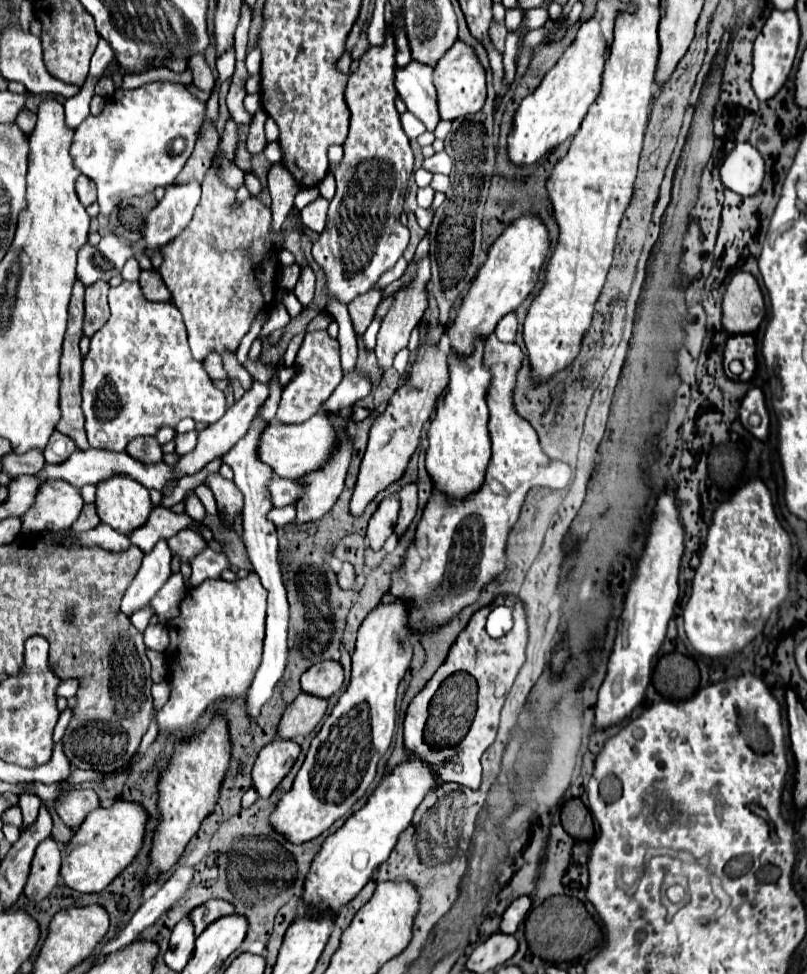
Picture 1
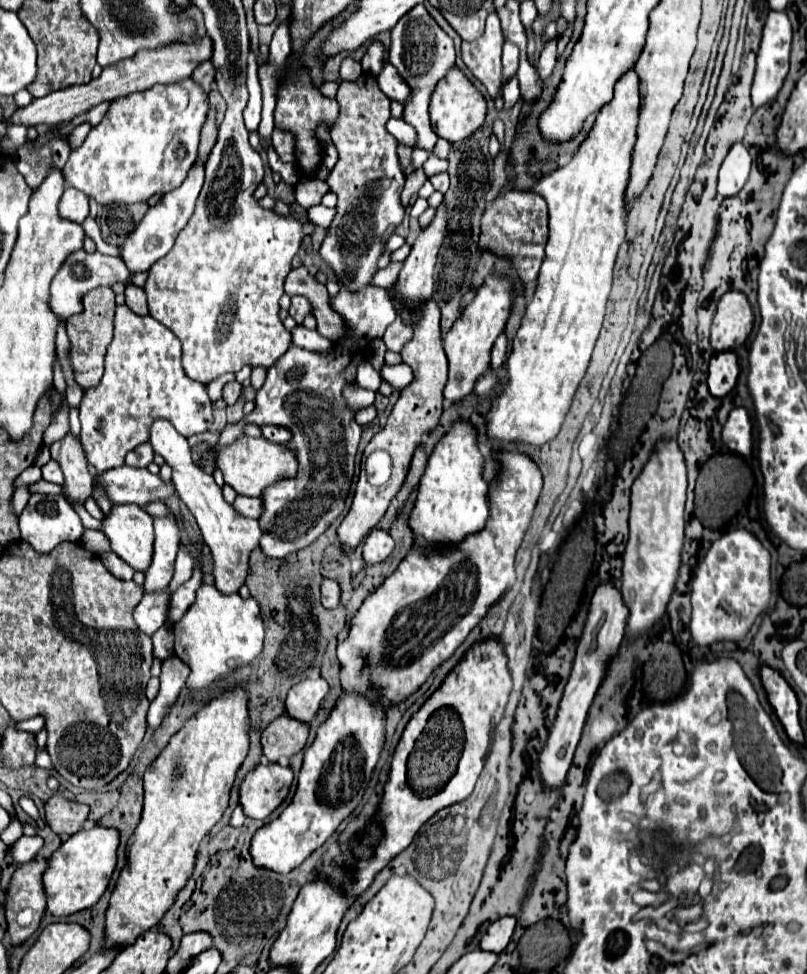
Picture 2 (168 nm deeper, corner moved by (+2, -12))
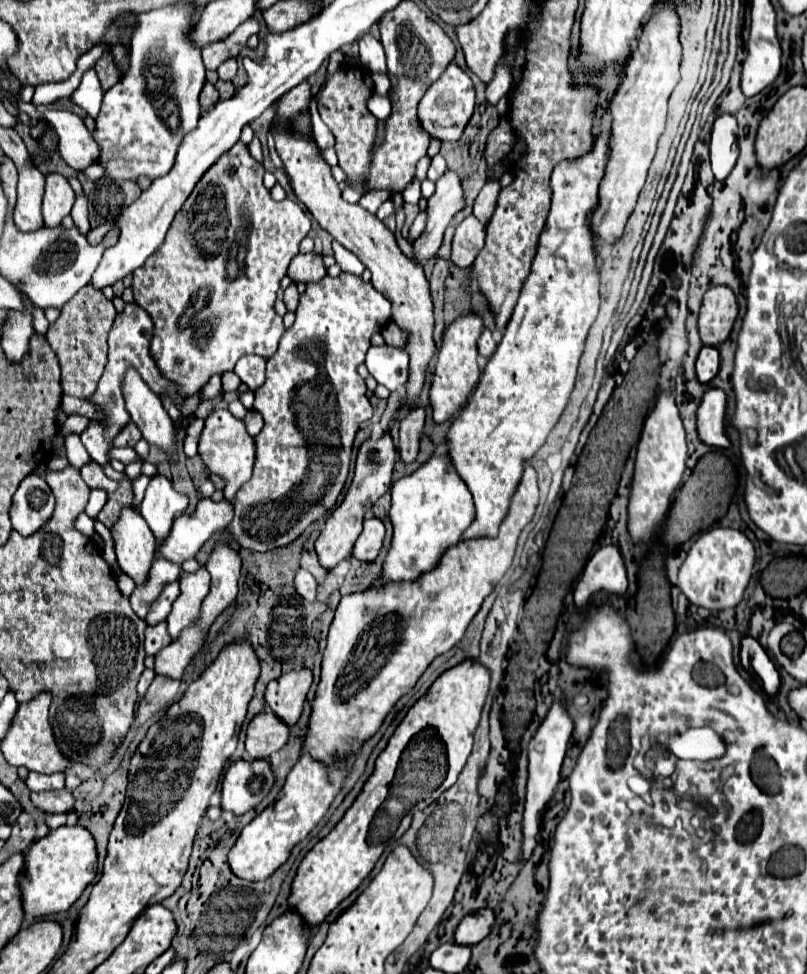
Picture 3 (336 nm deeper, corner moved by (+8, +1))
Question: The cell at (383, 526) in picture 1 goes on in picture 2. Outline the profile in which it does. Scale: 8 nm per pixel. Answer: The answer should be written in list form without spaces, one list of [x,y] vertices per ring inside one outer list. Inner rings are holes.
[[[373,529],[363,543],[363,559],[367,565],[377,565],[385,561],[393,551],[393,539],[383,529]]]

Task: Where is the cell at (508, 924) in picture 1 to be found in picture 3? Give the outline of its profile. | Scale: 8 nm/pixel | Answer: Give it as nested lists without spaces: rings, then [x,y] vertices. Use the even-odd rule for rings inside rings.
[[[489,908],[477,910],[475,914],[469,914],[467,918],[463,918],[463,922],[459,924],[459,928],[455,932],[455,942],[465,944],[465,946],[479,944],[483,938],[489,936],[493,924],[495,924],[493,910],[489,910]]]

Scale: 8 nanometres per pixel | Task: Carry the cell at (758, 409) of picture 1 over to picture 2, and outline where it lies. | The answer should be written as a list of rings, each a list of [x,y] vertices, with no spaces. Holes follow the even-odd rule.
[[[735,407],[729,413],[729,417],[721,429],[721,439],[731,451],[735,451],[743,457],[747,457],[751,453],[751,421],[743,407]]]

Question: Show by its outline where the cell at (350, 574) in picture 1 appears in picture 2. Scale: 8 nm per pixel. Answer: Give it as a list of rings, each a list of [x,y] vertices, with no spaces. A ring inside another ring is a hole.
[[[323,579],[321,581],[321,603],[323,603],[323,607],[333,609],[339,605],[339,599],[341,599],[339,585],[331,579]]]

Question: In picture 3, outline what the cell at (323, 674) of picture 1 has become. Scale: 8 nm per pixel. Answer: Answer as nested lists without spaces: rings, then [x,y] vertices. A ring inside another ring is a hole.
[[[307,668],[297,672],[287,672],[279,676],[275,682],[269,682],[265,700],[271,706],[271,710],[279,718],[283,718],[285,724],[293,726],[303,712],[303,702],[311,688],[311,682],[313,674]]]

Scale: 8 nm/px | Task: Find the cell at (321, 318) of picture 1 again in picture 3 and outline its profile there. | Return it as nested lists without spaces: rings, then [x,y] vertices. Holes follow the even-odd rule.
[[[309,252],[309,254],[297,254],[289,268],[287,268],[287,276],[293,280],[293,282],[319,282],[323,276],[325,276],[325,266],[321,262],[321,256],[315,254],[315,252]]]

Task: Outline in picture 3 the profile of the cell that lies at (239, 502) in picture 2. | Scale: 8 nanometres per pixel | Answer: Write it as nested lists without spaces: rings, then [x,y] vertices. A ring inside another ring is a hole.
[[[211,498],[197,504],[193,514],[181,514],[175,518],[171,534],[161,544],[159,552],[163,558],[175,564],[183,564],[193,558],[199,548],[233,518],[233,504],[225,498],[213,502]]]

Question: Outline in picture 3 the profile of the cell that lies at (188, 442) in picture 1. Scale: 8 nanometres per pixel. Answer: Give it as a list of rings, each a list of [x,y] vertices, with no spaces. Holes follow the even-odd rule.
[[[141,474],[139,478],[135,478],[133,480],[133,490],[135,490],[135,506],[141,502],[141,498],[143,498],[143,492],[145,492],[145,488],[147,488],[147,484],[151,482],[151,476],[145,476],[145,474]]]

